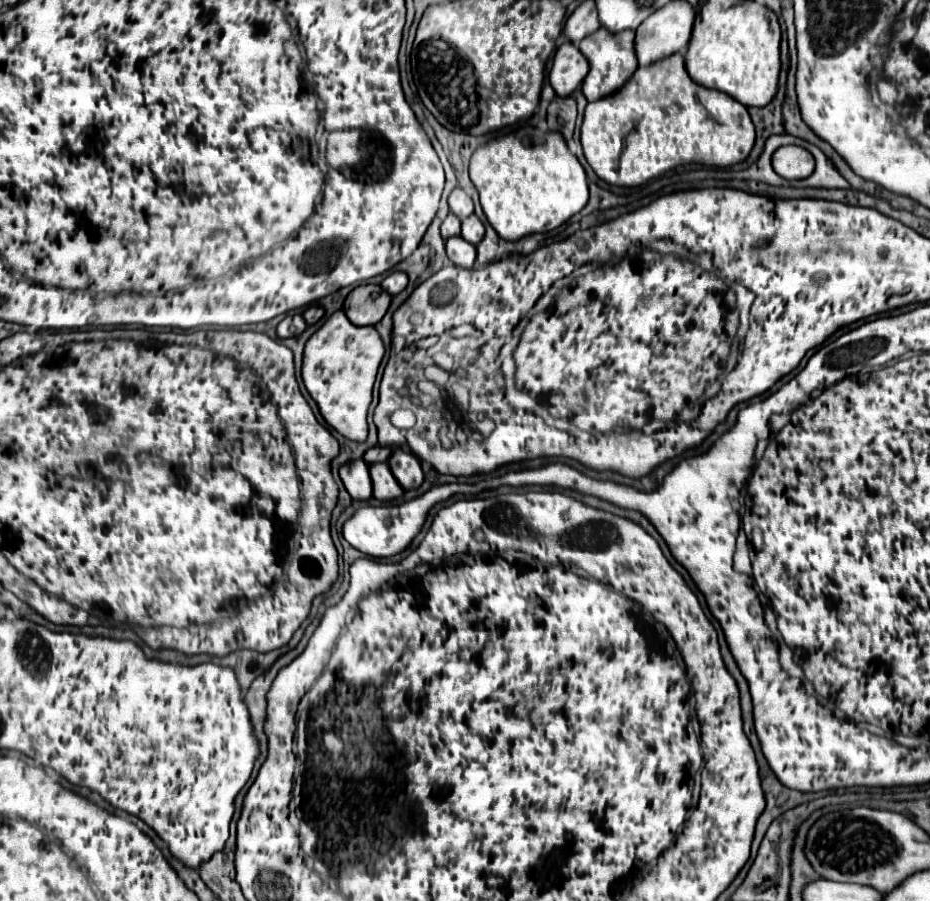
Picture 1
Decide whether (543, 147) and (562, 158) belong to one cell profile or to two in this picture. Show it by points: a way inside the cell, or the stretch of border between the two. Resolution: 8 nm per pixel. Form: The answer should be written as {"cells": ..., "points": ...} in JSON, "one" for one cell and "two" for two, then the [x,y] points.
{"cells":"one","points":[[559,161]]}

